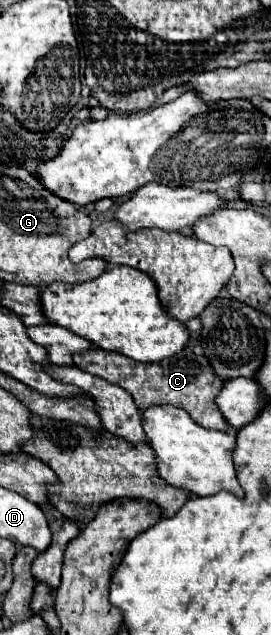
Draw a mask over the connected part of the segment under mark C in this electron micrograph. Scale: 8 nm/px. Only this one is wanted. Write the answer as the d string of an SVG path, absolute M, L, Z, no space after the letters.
M92 347L92 349L76 355L74 363L76 363L76 367L84 369L86 373L98 375L98 377L126 389L134 397L136 405L142 411L152 405L174 405L174 407L188 411L190 417L206 429L238 433L238 429L228 425L228 421L216 407L214 399L220 393L220 389L224 387L224 381L220 377L216 377L216 373L212 373L212 365L208 365L208 359L204 355L194 355L192 351L182 351L160 363L140 363L122 353Z

